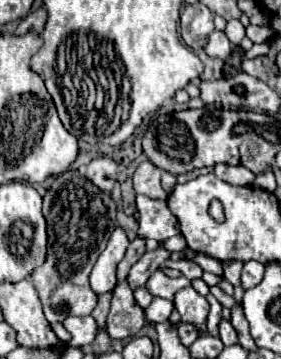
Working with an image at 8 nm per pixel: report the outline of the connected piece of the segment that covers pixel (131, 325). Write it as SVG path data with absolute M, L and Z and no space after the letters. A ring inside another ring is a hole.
M119 283L113 291L111 311L107 317L107 331L115 339L125 339L137 333L147 323L145 311L137 305L127 283Z

